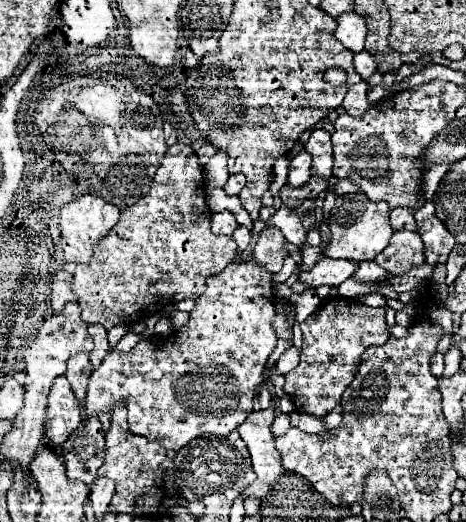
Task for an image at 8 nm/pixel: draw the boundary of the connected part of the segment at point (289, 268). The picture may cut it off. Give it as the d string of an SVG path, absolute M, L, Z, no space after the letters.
M286 257L282 269L273 274L274 283L283 283L285 282L295 271L297 263L290 257Z

